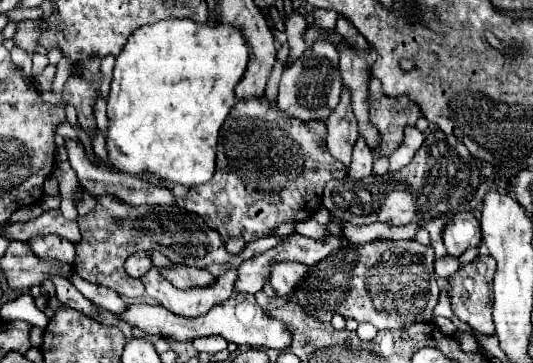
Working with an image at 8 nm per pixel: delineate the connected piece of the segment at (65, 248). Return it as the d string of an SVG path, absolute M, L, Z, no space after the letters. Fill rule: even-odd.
M44 235L30 239L28 245L40 259L58 259L62 263L74 263L76 261L76 249L74 243L68 243L66 239L60 239L56 235Z

